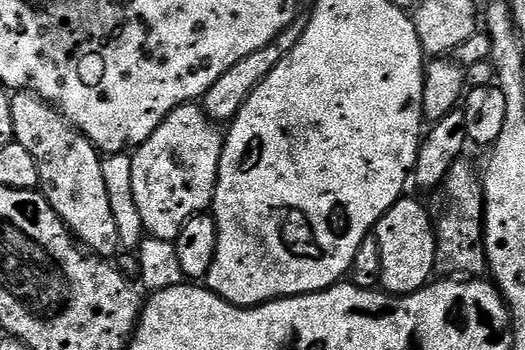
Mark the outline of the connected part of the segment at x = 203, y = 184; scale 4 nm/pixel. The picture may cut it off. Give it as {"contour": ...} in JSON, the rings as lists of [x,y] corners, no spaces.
{"contour":[[[193,102],[175,108],[162,126],[131,153],[134,202],[138,202],[138,214],[142,214],[148,236],[174,242],[190,218],[211,209],[224,137],[225,133],[206,115],[203,107]]]}

